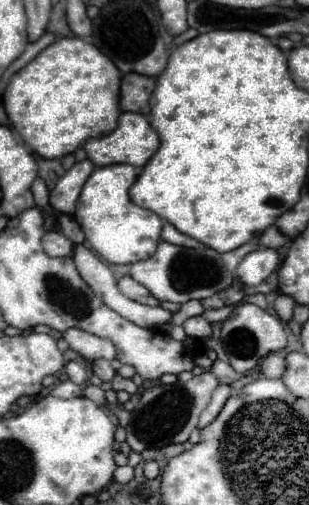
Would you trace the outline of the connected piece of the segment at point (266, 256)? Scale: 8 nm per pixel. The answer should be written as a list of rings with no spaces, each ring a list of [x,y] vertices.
[[[260,247],[244,257],[244,261],[238,265],[236,275],[244,285],[260,285],[276,267],[278,267],[278,251]]]

